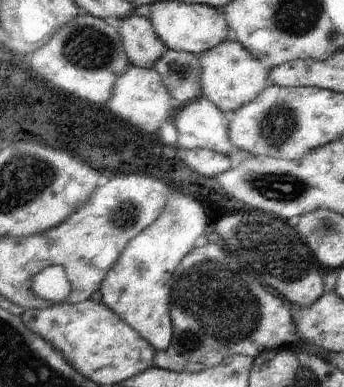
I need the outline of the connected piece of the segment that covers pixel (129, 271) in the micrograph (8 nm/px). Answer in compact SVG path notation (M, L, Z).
M173 190L159 219L131 240L102 281L101 303L157 351L167 351L173 341L168 288L171 274L181 260L208 237L207 218L197 200Z

